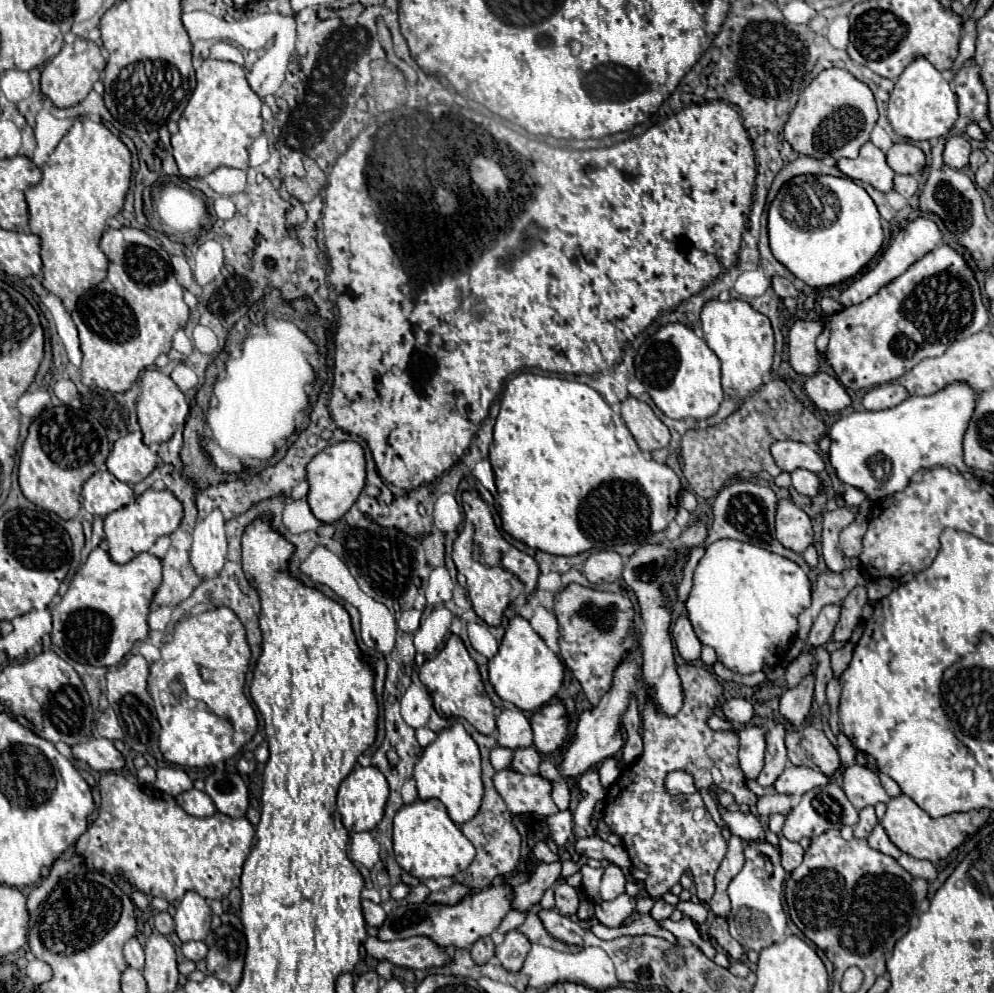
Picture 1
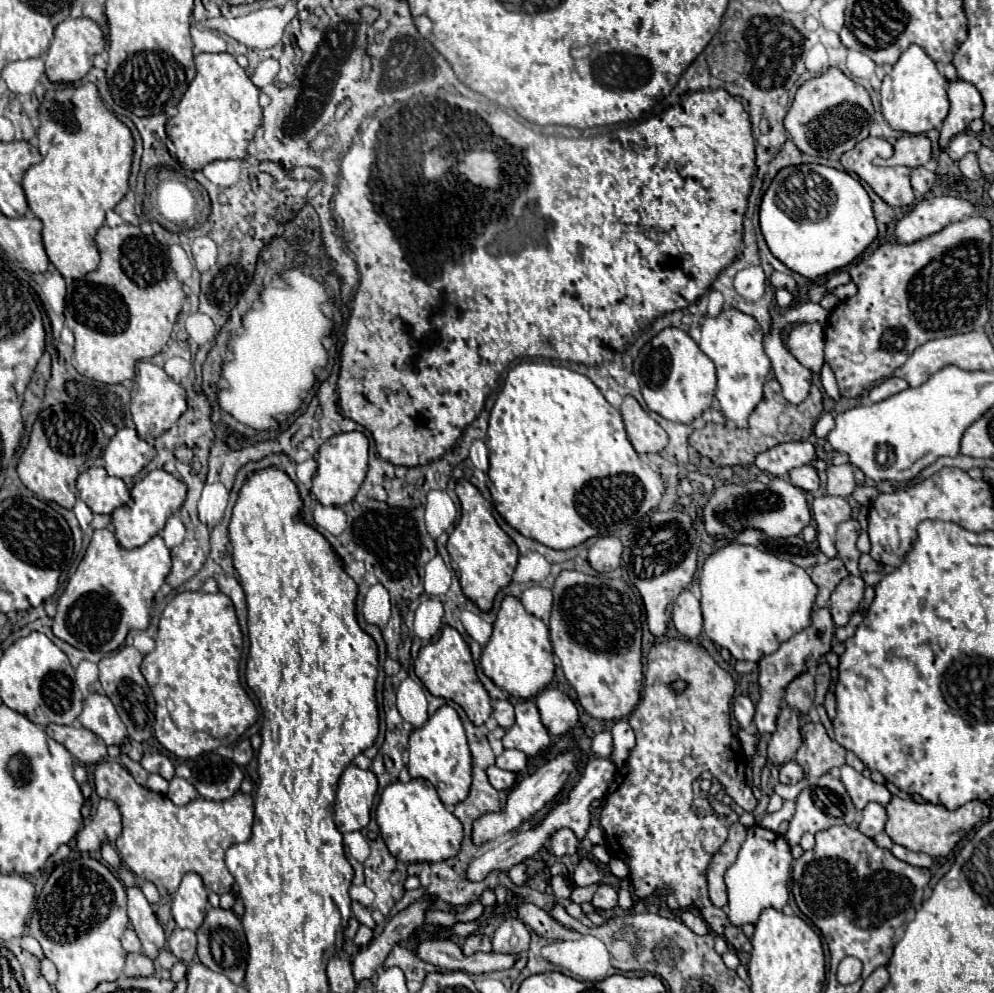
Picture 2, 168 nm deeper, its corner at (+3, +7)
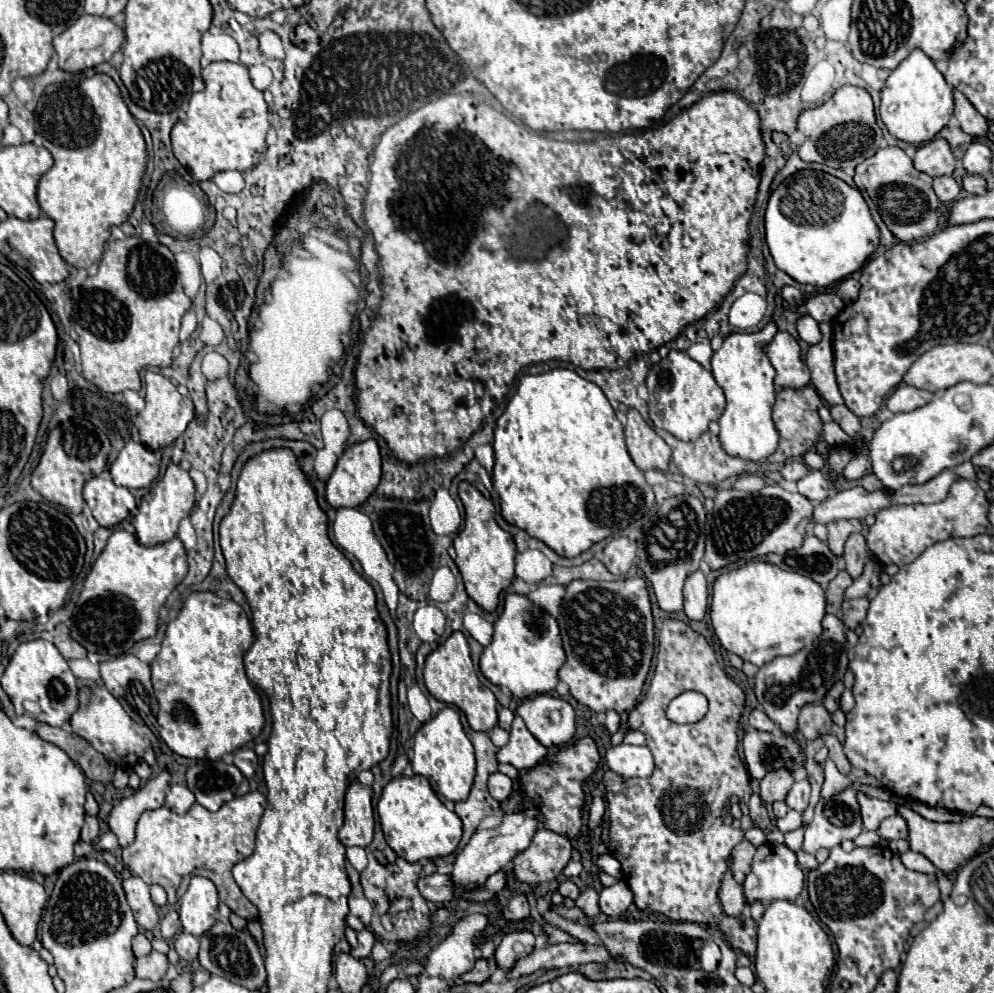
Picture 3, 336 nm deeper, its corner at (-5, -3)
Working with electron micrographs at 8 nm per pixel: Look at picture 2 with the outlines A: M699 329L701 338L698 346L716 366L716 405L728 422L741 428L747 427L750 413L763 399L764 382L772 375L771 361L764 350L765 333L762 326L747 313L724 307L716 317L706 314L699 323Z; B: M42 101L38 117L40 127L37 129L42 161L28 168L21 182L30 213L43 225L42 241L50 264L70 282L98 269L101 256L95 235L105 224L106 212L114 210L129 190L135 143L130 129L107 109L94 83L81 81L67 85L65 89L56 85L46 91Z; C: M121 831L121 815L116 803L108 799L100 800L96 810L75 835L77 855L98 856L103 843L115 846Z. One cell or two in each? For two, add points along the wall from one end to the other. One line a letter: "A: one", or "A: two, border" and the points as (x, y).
A: one
B: one
C: one

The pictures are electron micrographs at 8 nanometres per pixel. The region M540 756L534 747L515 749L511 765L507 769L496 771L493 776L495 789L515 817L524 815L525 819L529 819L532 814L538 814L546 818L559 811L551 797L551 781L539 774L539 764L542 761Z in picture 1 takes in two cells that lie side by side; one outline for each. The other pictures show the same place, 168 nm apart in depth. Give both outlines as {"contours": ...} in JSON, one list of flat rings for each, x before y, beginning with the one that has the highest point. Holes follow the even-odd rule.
{"contours":[[[534,747,515,749,509,769,523,775,537,774,542,761,540,756]],[[507,767,496,771,493,783,515,817,524,815,525,819,529,819,532,814,538,814,546,818,559,811,551,797,551,781,539,773,523,775]]]}

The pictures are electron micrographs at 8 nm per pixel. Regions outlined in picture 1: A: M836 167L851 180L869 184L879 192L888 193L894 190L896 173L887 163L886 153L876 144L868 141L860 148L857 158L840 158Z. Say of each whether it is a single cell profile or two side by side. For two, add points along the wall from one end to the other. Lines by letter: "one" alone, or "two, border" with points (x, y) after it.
A: one

